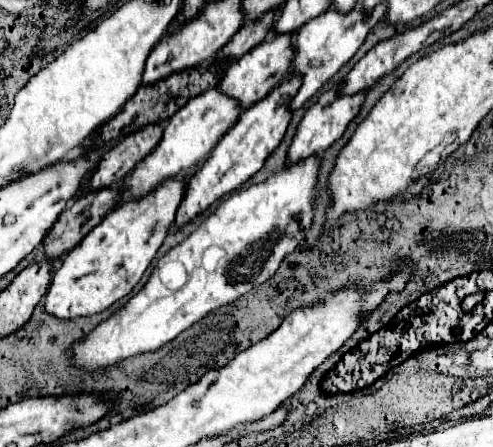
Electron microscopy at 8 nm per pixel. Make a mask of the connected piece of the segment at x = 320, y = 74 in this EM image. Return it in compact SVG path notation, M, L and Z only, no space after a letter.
M356 2L356 6L342 14L334 8L330 8L328 12L324 12L322 16L316 16L314 20L306 22L298 32L296 32L296 56L292 62L292 70L290 76L294 74L302 74L302 88L298 90L298 94L292 98L292 110L298 110L304 106L304 102L316 94L320 90L320 86L324 82L328 82L356 52L358 48L364 44L366 34L372 30L372 26L382 20L386 14L386 4L376 4L370 12L368 12L368 20L364 20L364 8L362 2Z

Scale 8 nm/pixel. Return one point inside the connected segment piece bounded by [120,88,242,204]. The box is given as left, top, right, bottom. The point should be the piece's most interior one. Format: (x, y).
(197, 127)

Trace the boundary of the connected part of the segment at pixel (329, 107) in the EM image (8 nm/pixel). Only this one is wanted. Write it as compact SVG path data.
M340 82L332 90L324 92L320 96L320 100L306 110L302 122L298 124L298 130L296 130L296 136L292 140L292 146L288 150L288 162L298 162L298 160L304 160L304 158L308 158L312 154L328 150L344 134L348 124L358 116L360 108L362 108L362 104L366 100L366 90L354 94L354 96L342 96L338 92L338 88L340 88Z

